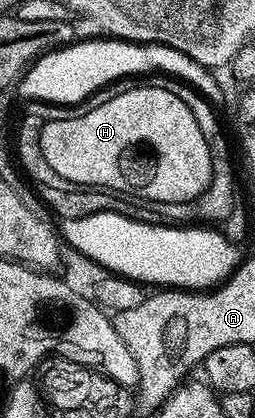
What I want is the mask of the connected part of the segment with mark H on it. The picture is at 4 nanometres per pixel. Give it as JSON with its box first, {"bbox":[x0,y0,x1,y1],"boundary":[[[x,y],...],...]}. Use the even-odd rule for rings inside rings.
{"bbox":[41,83,213,203],"boundary":[[[143,83],[136,84],[135,89],[126,91],[123,95],[118,95],[109,103],[94,108],[93,111],[89,111],[89,115],[78,116],[77,119],[57,119],[56,121],[46,122],[41,131],[41,151],[49,162],[49,167],[53,167],[53,171],[57,171],[57,175],[61,175],[61,179],[69,179],[72,186],[98,187],[116,193],[128,193],[131,197],[138,197],[140,201],[156,201],[157,203],[192,201],[197,199],[209,187],[213,175],[209,144],[205,143],[205,138],[201,135],[201,130],[197,127],[193,113],[186,106],[184,98],[178,92],[165,91],[161,87],[147,87]]]}

